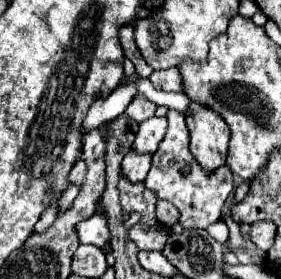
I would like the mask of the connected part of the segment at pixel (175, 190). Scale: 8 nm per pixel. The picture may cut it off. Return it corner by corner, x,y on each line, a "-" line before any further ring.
170,109
166,117
170,123
168,133
152,157
152,167
144,183
148,189
152,189
158,195
158,199
166,199
174,203
174,207
182,215
180,223
184,229
206,229
210,223
216,223
220,219
222,205
226,203
228,195
234,191
232,173
226,167
216,169
216,173
204,173
196,157
192,157
184,113

